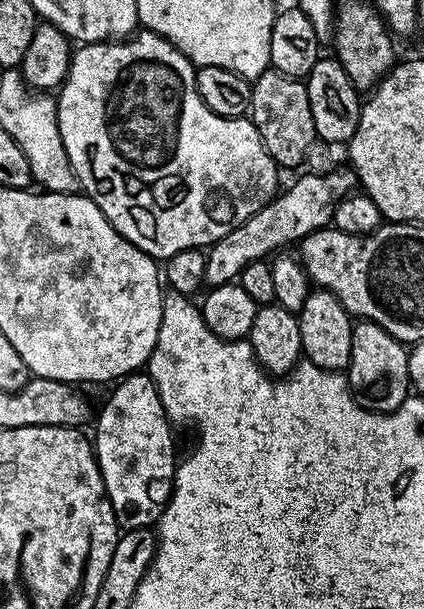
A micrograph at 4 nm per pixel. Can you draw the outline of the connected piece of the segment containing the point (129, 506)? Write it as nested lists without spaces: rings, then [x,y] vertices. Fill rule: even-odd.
[[[130,374],[116,385],[117,388],[109,396],[109,401],[101,408],[101,413],[96,413],[95,424],[97,420],[97,440],[95,436],[95,455],[97,457],[97,464],[101,467],[101,477],[105,483],[105,495],[109,497],[113,513],[117,519],[118,525],[125,530],[145,530],[150,526],[156,525],[157,521],[161,519],[161,515],[165,512],[165,507],[169,504],[169,497],[173,494],[173,476],[177,472],[179,463],[179,456],[173,453],[173,432],[171,421],[165,415],[165,407],[159,398],[159,390],[155,386],[155,382],[148,374]]]

